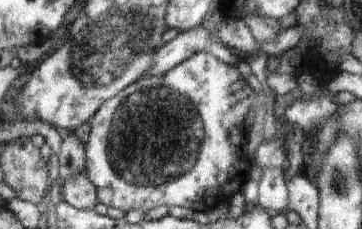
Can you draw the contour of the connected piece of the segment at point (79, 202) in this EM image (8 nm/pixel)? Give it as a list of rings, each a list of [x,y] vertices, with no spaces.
[[[86,172],[65,179],[61,182],[61,198],[78,209],[94,210],[98,203],[96,188]]]

